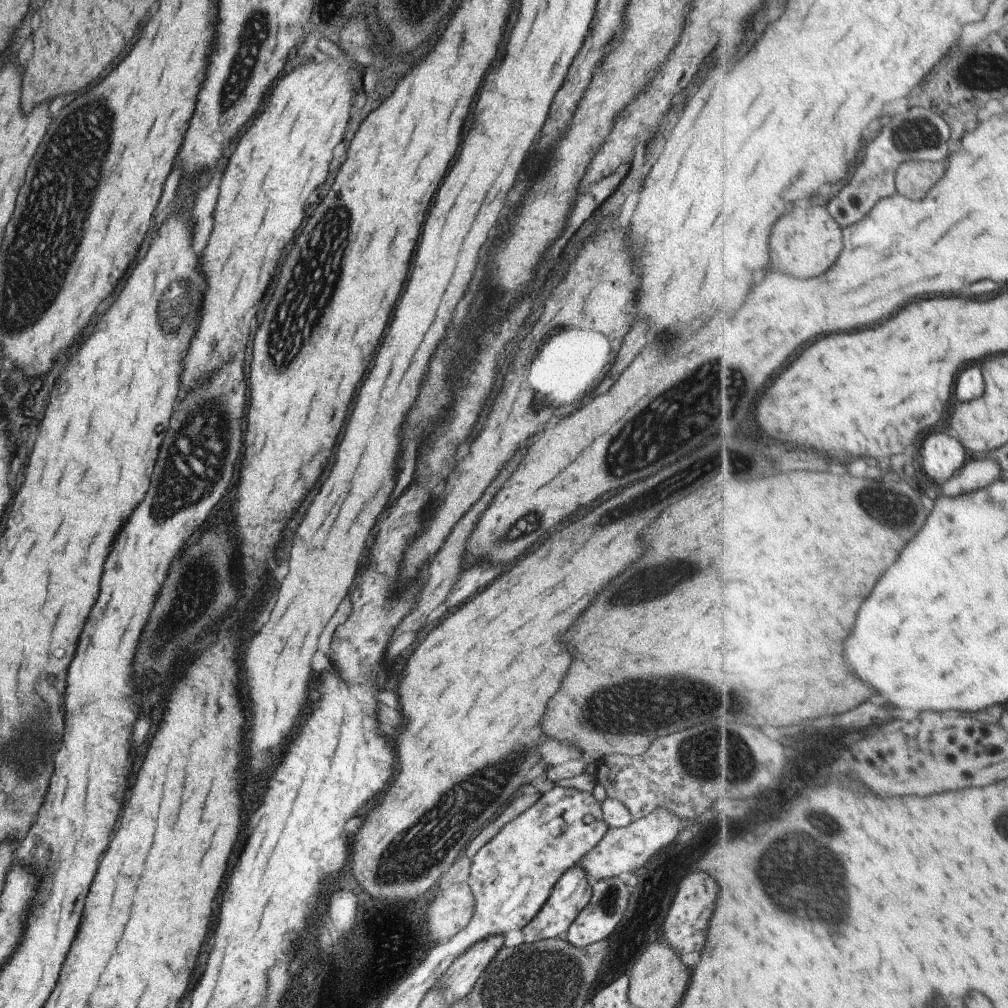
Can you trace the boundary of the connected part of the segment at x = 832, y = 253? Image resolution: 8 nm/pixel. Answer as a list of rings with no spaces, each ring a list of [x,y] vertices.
[[[817,206],[807,210],[795,210],[787,216],[787,220],[783,216],[779,218],[771,232],[771,258],[777,270],[797,278],[815,278],[825,274],[837,262],[843,250],[841,226],[827,210],[827,206]]]

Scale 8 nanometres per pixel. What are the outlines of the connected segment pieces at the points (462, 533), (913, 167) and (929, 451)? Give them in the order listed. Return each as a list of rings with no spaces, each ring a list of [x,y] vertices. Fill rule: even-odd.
[[[503,464],[503,468],[501,468],[501,472],[493,478],[493,482],[487,486],[487,490],[481,494],[481,498],[455,522],[455,526],[451,528],[451,532],[447,534],[447,538],[445,538],[445,542],[443,542],[443,546],[441,546],[441,550],[433,556],[433,560],[431,560],[431,564],[429,564],[429,568],[427,568],[427,582],[425,582],[425,586],[423,586],[423,590],[421,590],[421,594],[419,594],[419,600],[415,602],[415,606],[413,606],[413,610],[409,612],[409,616],[407,618],[403,618],[401,620],[401,624],[397,626],[397,630],[395,630],[395,634],[401,634],[401,632],[407,632],[407,630],[413,630],[413,624],[423,624],[425,620],[427,620],[427,616],[429,616],[429,612],[433,612],[433,608],[437,608],[441,602],[445,602],[445,598],[447,598],[447,594],[451,592],[451,588],[453,588],[453,584],[457,582],[457,576],[461,574],[461,564],[463,564],[463,554],[465,554],[465,544],[467,544],[467,538],[469,538],[469,534],[471,534],[471,530],[475,528],[475,522],[477,522],[477,518],[479,518],[479,514],[483,512],[483,510],[487,510],[487,506],[489,506],[489,502],[493,500],[493,494],[501,488],[501,484],[505,482],[509,478],[509,464]]]
[[[929,161],[904,162],[898,170],[896,185],[899,194],[911,200],[923,200],[927,192],[945,176],[945,164]]]
[[[937,432],[925,438],[921,447],[923,470],[942,486],[970,460],[961,441],[947,432]]]

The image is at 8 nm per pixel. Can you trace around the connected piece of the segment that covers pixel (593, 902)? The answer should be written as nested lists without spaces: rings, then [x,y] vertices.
[[[618,877],[598,880],[590,887],[592,893],[589,902],[578,912],[565,934],[562,935],[569,944],[582,949],[589,948],[590,944],[607,938],[617,928],[619,920],[626,912],[627,898],[631,894],[627,891],[625,883]]]

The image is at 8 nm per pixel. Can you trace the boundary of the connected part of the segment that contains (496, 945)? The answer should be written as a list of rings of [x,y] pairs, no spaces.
[[[497,933],[481,938],[446,967],[437,981],[444,988],[444,996],[449,996],[449,1002],[462,999],[472,989],[483,966],[503,947],[504,935]]]

